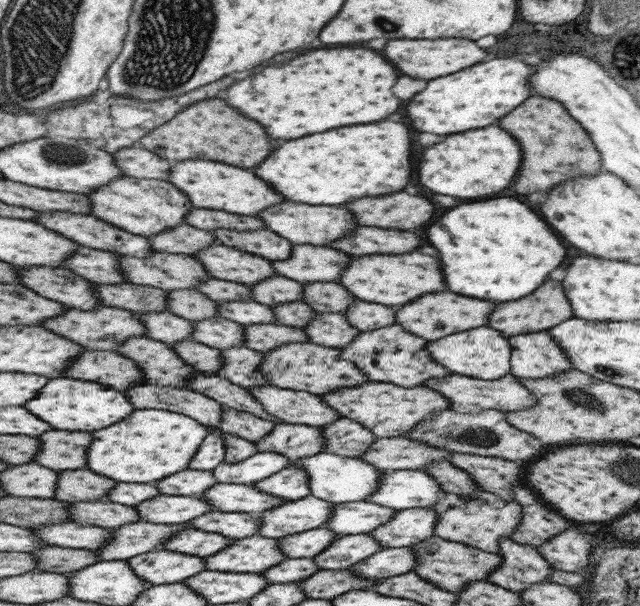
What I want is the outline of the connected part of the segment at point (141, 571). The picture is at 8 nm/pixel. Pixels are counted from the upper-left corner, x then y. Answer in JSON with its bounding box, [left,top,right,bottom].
[126,549,205,585]

